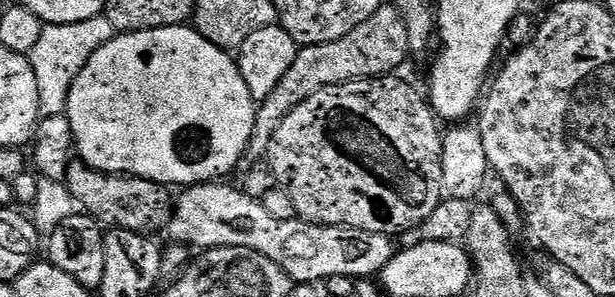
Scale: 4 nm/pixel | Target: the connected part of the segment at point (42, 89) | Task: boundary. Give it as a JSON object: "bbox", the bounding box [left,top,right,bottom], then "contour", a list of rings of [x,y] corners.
{"bbox":[30,16,118,115],"contour":[[[107,16],[82,20],[78,24],[65,26],[45,25],[38,44],[34,44],[30,61],[34,76],[37,77],[38,92],[40,93],[41,115],[63,115],[68,108],[68,93],[82,68],[98,52],[98,48],[105,46],[118,31],[110,24]]]}

